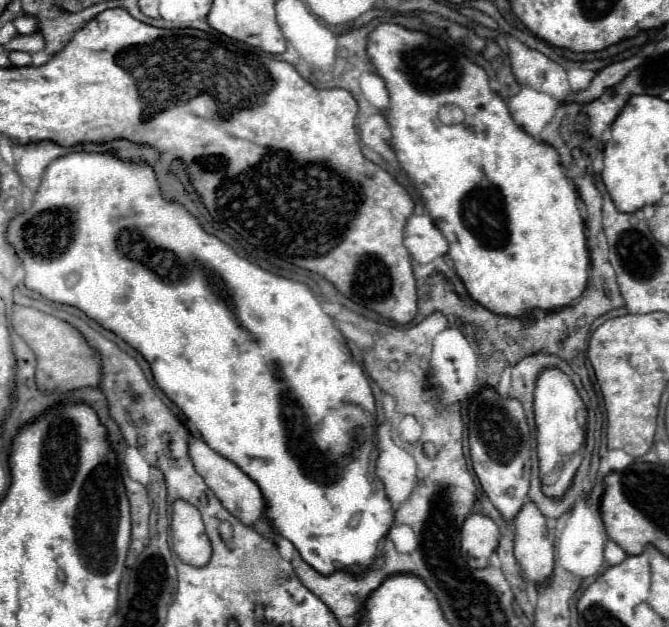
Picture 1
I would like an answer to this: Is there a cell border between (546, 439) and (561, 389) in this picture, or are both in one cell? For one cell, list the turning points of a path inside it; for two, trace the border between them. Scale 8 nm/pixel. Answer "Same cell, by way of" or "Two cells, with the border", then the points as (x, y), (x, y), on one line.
Same cell, by way of (561, 416)

